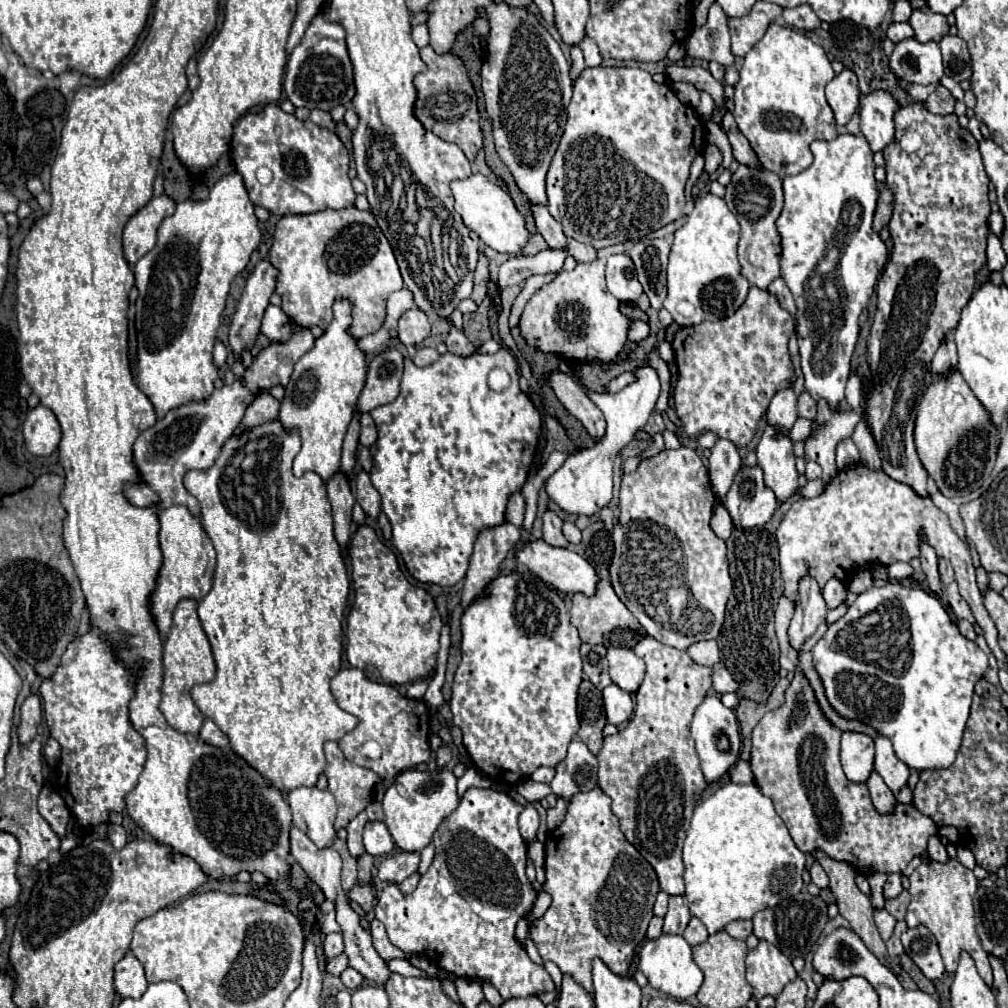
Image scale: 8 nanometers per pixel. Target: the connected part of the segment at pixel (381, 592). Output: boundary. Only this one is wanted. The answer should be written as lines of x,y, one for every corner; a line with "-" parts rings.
359,525
349,547
351,557
351,581
355,591
355,601
351,613
347,617
347,657
349,663
357,669
363,669
369,679
387,683
387,685
403,685
413,683
415,679
423,679
437,663
439,651
439,631
441,631
441,615
437,611
435,599
419,585
413,585
399,567
397,555
391,547
379,541
377,533
369,525

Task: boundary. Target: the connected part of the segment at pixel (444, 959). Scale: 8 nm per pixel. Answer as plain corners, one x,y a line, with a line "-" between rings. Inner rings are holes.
477,787
467,789
465,795
461,797
459,807
457,807
449,817
445,817
445,819
441,821
441,825
437,827
437,831
435,831
435,835
433,835
435,857
433,857
433,863
431,863
429,871
421,877
417,889
415,889
413,893
409,893
409,895
403,895
403,893
399,891
399,887
397,887
395,883
391,883
391,885
387,885
387,887
381,891
381,897
377,899
377,905
375,905
375,909
373,909
373,911
375,911
375,917
385,925
387,935
389,935
389,941
391,941
395,947
399,947
403,953
417,953
417,955
429,957
431,961
437,961
447,973
451,973
451,975
455,975
455,977
469,977
469,979
477,979
477,981
489,979
489,981
497,987
497,991
501,993
503,999
509,999
509,997
529,997
529,995
537,995
537,993
553,991
553,989
555,989
555,985
553,985
549,973
547,973
543,967
535,965
535,963
529,959
529,955
525,953
525,949
521,949
519,941
515,939
515,923
517,923
525,913
529,913
529,911
533,909
533,901
537,899
537,895
535,895
535,891
533,891
533,887
531,887
531,881
529,881
527,875
525,875
527,845
525,845
525,841
523,841
523,837
521,837
521,833
519,833
519,829
517,829
517,817
519,817
521,811
523,811
523,805
519,805
519,803
517,803
513,797
509,797
507,793
493,791
493,789
477,789

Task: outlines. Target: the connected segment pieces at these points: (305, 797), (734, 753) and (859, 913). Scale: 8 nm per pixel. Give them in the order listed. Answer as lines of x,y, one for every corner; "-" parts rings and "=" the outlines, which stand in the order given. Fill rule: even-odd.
297,787
287,793
287,803
297,829
301,829
317,847
333,845
337,839
333,827
337,803
329,791
319,791
317,787
=
711,695
707,697
695,711
695,717
693,717
693,723
691,723
691,737
695,741
695,749
697,749
697,755
699,755
699,761
701,761
701,771
703,771
703,777
707,783
715,783
719,781
725,773
729,773
729,769
737,763
739,759
739,747
741,747
741,735
739,735
739,723
737,723
737,717
731,709
727,709
717,695
-
721,735
727,735
729,743
731,743
731,749
729,751
721,751
717,745
719,745
719,737
=
819,849
815,851
815,859
821,863
821,867
825,869
825,873
827,873
829,879
831,879
829,889
831,889
831,893
833,893
835,899
837,899
839,913
851,923
851,929
853,929
853,931
865,941
867,949
869,949
869,951
871,951
871,953
873,953
883,965
889,967
889,963
887,963
887,949
885,949
885,943
883,943
883,939
879,937
879,931
877,931
875,921
873,921
873,907
871,907
871,901
869,901
869,897
863,895
863,893
859,891
859,887
855,885
855,875
857,875
855,867
849,865
849,863
845,863
845,861
831,859
827,853
823,853
823,851
819,851

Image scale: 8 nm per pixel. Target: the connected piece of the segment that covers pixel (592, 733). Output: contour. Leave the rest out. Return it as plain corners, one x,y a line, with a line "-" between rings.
583,679
579,687
579,719
581,727
577,731
577,737
589,747
593,755
599,753
601,741
603,741
603,727
607,723
605,709
603,709
603,697
601,691
589,681

